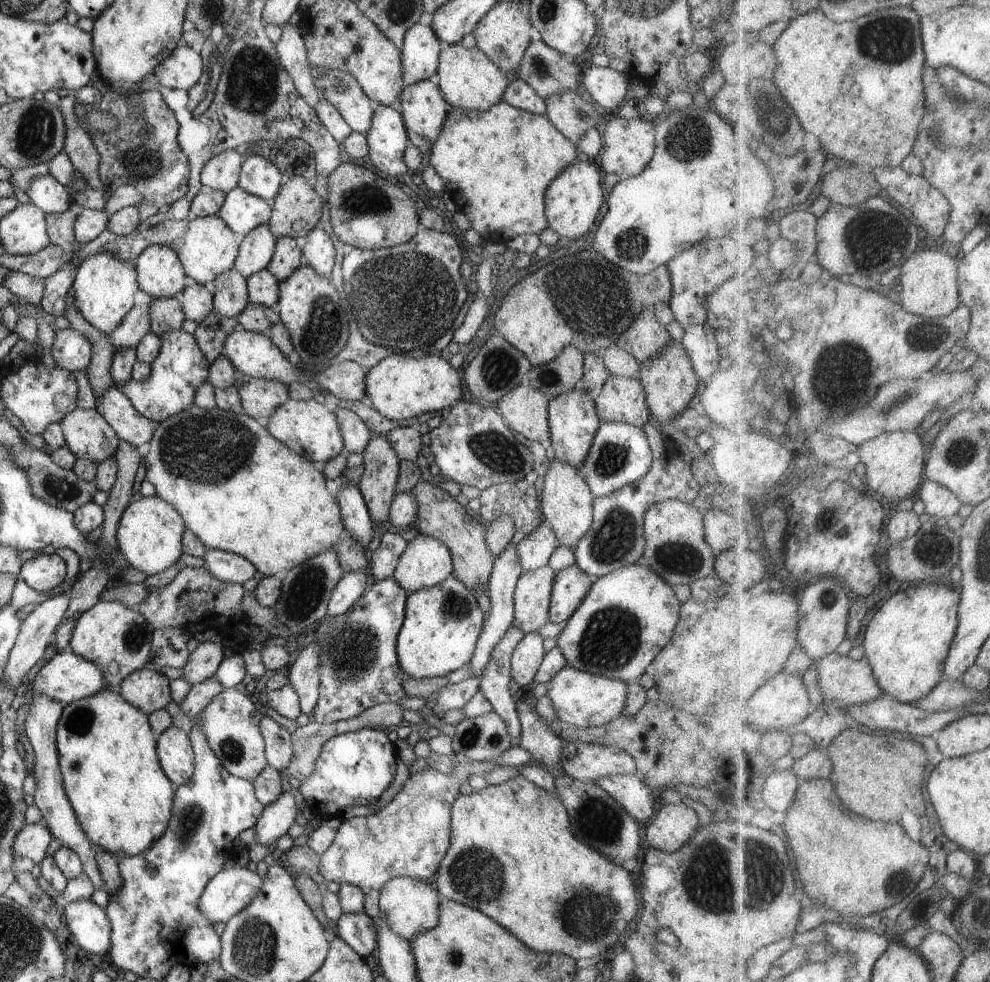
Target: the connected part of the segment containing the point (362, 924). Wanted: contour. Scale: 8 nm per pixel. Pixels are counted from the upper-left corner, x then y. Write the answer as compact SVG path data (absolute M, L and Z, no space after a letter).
M366 912L342 913L337 920L340 937L363 959L370 956L378 946L378 928L375 920Z

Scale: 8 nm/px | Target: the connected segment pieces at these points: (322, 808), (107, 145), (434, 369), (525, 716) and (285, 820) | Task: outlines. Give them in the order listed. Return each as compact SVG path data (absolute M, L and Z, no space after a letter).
M362 729L330 738L316 759L316 766L299 790L312 815L323 819L341 815L348 806L370 806L394 782L397 750L383 729Z
M105 90L94 108L112 114L118 122L118 128L112 134L94 132L92 138L100 158L100 180L108 192L124 185L135 186L136 192L142 196L137 207L140 222L144 222L188 192L190 167L187 155L178 144L176 117L162 94L158 90L151 90L134 94L132 98L134 100L126 100L119 92Z
M400 352L388 354L376 366L368 369L364 378L365 401L388 420L410 420L426 412L438 412L452 406L462 397L462 382L458 371L444 356L415 359Z
M528 696L515 700L522 729L518 745L532 754L530 762L536 761L540 766L554 768L561 760L565 742L548 728L548 720L536 712L534 703Z
M293 791L282 792L276 802L264 806L258 822L253 826L258 835L255 842L267 847L274 844L290 830L298 811Z

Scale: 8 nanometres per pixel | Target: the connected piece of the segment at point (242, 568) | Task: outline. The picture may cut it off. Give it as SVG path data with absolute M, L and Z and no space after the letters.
M208 548L203 558L206 570L222 582L247 582L256 574L256 568L245 558L224 550Z

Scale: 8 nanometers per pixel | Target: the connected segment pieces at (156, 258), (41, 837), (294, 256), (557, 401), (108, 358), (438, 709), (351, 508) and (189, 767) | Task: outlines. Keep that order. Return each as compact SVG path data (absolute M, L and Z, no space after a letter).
M154 244L136 258L135 269L139 288L153 299L176 296L186 288L186 273L179 256L166 245Z
M44 822L25 824L24 828L14 838L14 852L20 858L28 858L39 865L46 856L48 845L52 842L52 833Z
M290 236L280 237L277 239L275 251L267 269L278 282L282 282L290 278L294 270L300 267L300 258L302 253L296 239Z
M580 385L566 394L560 394L551 399L547 406L553 454L555 458L560 458L562 462L568 462L570 466L576 466L578 469L584 464L584 458L588 456L596 430L601 424L601 420L596 414L594 401L592 394Z
M68 292L66 296L66 310L64 316L70 322L70 329L82 334L92 346L92 358L85 369L88 381L95 398L104 394L104 390L112 388L114 380L111 374L111 362L116 350L112 346L109 336L94 328L81 314L74 304L74 294Z
M470 677L459 683L448 683L436 698L433 710L436 714L445 714L454 708L463 708L479 690L478 678Z
M342 478L342 485L339 487L336 497L344 529L362 548L369 551L368 544L373 539L374 524L372 524L370 512L368 512L360 489L358 486L350 484L346 478Z
M178 723L157 737L156 752L160 768L174 786L188 782L193 775L195 756L190 737Z

